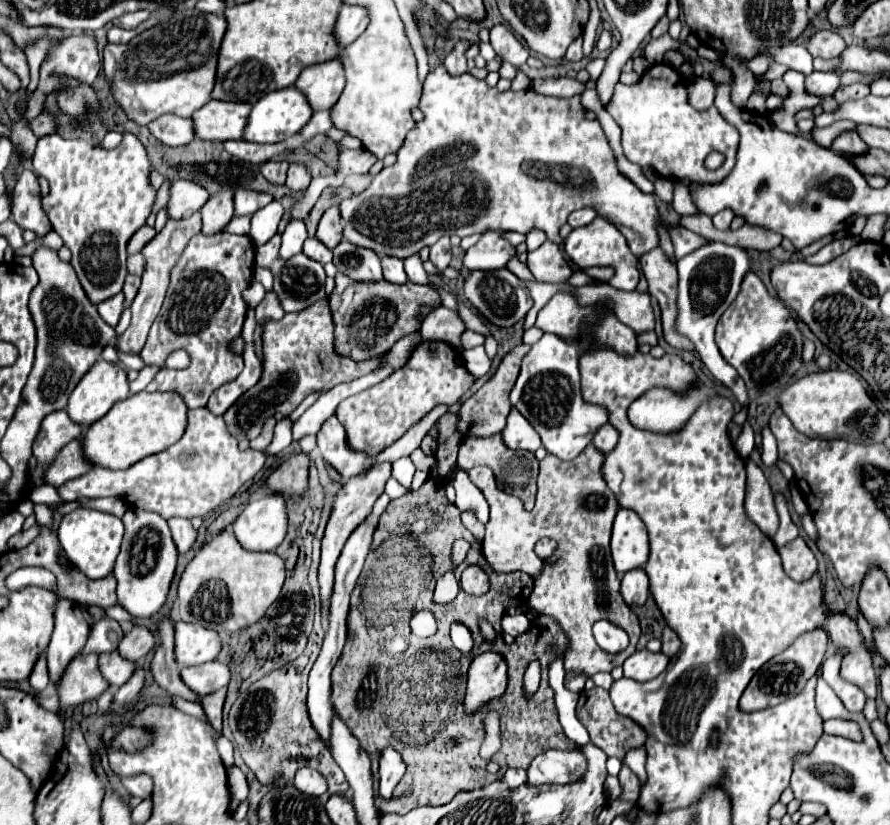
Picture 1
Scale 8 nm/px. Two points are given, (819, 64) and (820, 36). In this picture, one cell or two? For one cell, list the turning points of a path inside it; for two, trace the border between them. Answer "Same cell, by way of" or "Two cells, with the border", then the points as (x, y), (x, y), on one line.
Two cells, with the border (813, 58), (831, 60), (833, 58), (840, 57)

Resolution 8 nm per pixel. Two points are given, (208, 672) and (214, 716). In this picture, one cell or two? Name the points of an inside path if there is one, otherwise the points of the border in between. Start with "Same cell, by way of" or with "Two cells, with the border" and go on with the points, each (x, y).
Two cells, with the border (199, 699), (201, 697), (204, 697), (205, 695), (210, 695), (211, 693), (218, 691), (219, 689), (228, 688)

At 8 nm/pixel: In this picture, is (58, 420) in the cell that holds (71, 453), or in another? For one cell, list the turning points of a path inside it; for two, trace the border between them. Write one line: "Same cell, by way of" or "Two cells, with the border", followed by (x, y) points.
Two cells, with the border (44, 484), (42, 480), (43, 473), (48, 464), (59, 454), (60, 448), (63, 448), (71, 441), (79, 439)

